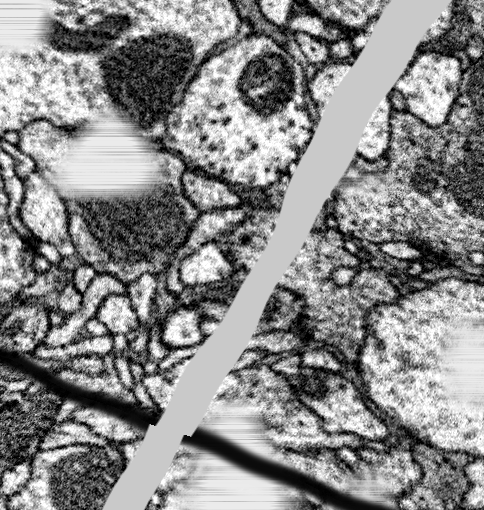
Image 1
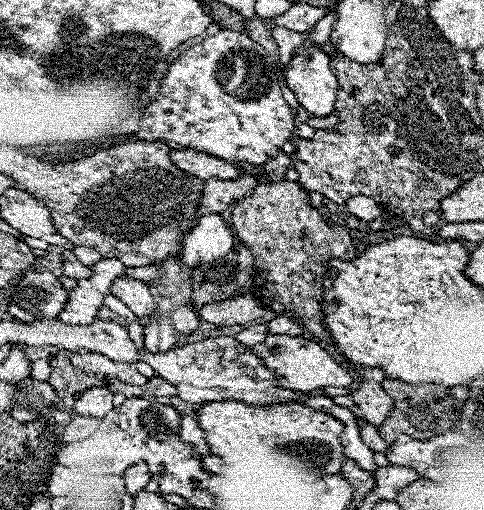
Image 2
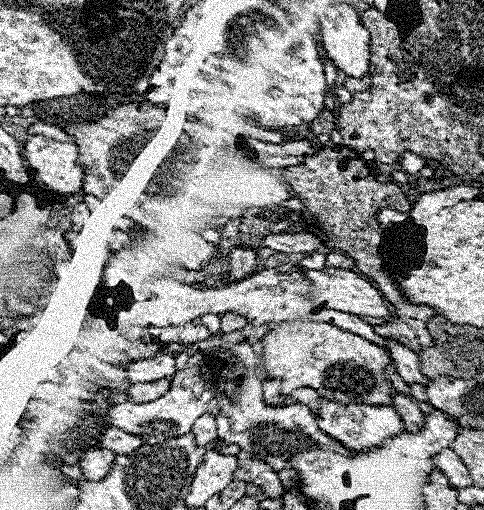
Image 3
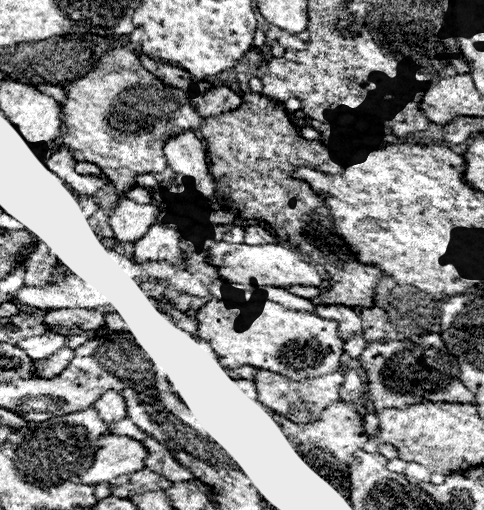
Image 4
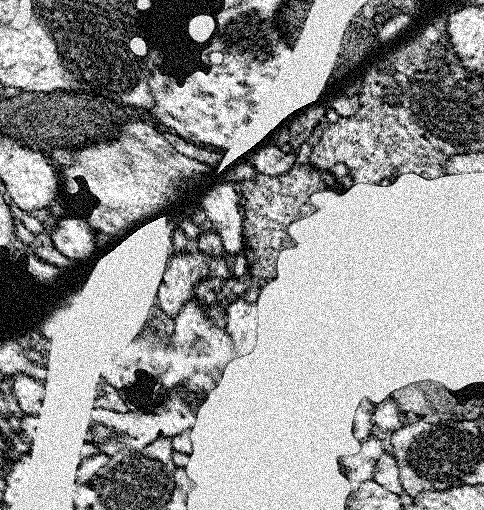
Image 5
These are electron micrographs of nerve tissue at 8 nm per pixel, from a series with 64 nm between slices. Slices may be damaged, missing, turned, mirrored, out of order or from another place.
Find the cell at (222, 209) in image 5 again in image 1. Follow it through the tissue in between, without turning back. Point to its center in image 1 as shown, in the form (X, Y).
(205, 266)

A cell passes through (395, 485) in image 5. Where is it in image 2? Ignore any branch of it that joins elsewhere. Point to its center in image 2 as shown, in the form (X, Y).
(362, 483)

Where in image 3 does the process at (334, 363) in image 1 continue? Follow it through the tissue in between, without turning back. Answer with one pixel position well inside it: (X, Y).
(337, 260)

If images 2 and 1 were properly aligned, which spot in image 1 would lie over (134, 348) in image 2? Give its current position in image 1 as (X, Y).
(116, 369)

